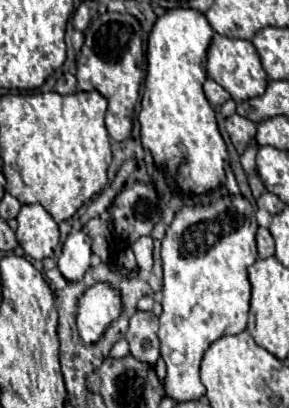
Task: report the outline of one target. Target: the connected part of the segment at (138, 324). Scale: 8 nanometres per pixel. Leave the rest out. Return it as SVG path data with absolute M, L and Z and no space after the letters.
M140 312L130 318L130 326L126 330L126 340L130 344L130 354L148 364L156 364L160 358L160 344L158 344L159 318L152 312Z

